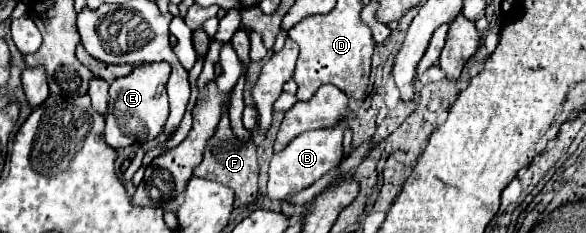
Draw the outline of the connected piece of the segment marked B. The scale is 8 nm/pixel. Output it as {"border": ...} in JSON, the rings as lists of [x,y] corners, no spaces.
{"border":[[[340,121],[332,129],[306,131],[302,135],[298,135],[296,139],[292,139],[288,143],[288,147],[282,149],[280,153],[276,153],[272,157],[272,161],[270,161],[270,169],[268,169],[268,197],[274,199],[274,201],[284,201],[286,195],[306,189],[308,185],[316,183],[322,175],[326,175],[330,169],[338,167],[338,163],[344,157],[344,153],[342,153],[342,137],[344,137],[346,129],[348,129],[348,123]]]}

